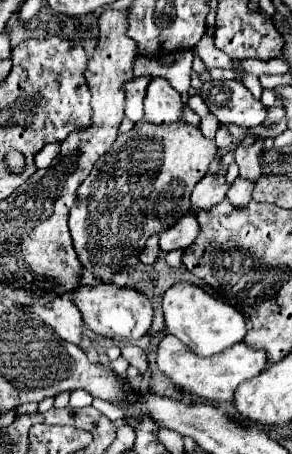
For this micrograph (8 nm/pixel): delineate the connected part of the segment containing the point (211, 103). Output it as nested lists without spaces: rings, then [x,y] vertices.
[[[235,80],[211,82],[201,88],[201,98],[211,114],[221,124],[235,126],[259,126],[265,120],[265,108],[253,94]]]

